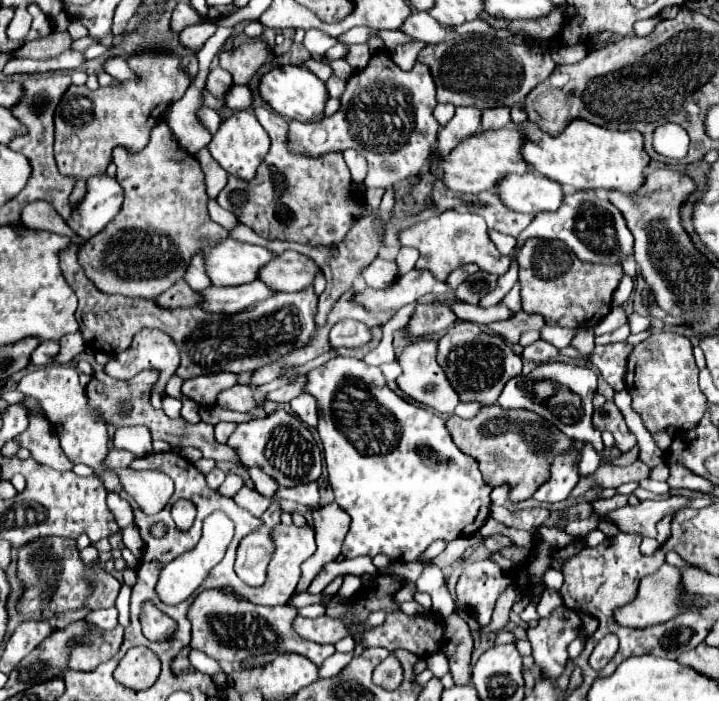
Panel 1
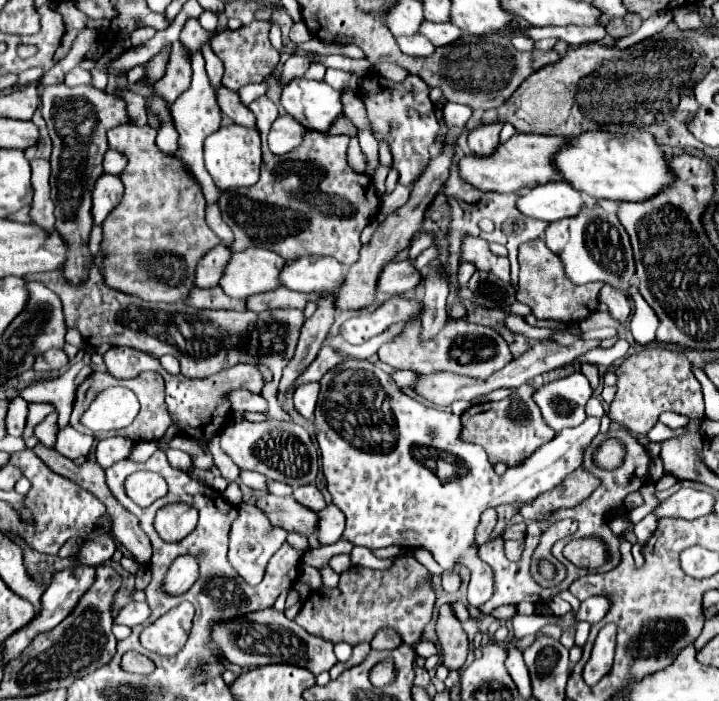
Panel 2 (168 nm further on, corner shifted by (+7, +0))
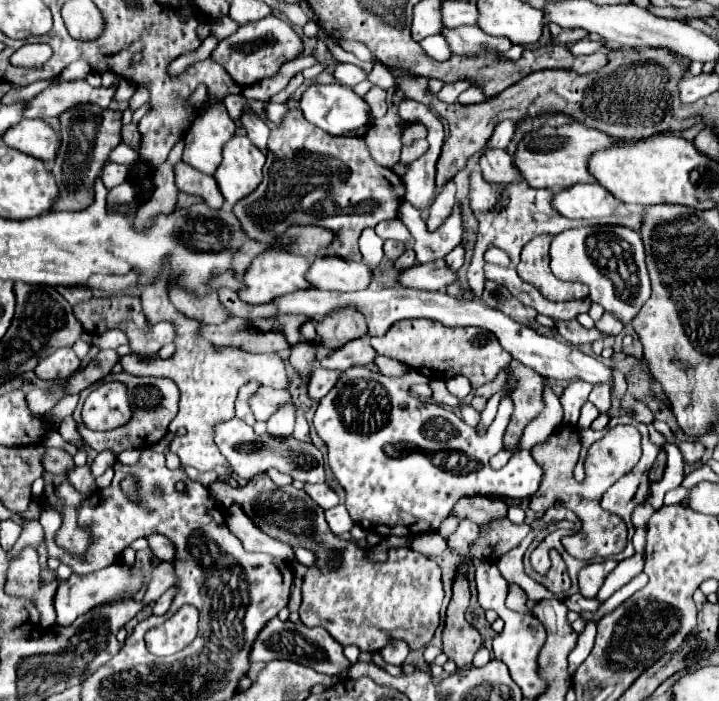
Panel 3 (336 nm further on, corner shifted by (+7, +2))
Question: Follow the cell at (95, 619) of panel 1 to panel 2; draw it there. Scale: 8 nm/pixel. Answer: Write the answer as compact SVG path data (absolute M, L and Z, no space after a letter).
M128 603L126 607L122 607L116 617L114 617L114 623L122 623L122 625L128 625L128 627L134 627L134 625L140 625L144 623L148 617L150 617L150 607L148 603Z

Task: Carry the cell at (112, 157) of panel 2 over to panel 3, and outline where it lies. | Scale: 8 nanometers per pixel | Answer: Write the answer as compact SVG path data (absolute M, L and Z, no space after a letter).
M120 143L118 147L112 149L110 153L110 161L112 163L120 163L120 165L126 165L126 167L132 167L136 161L138 161L138 151Z

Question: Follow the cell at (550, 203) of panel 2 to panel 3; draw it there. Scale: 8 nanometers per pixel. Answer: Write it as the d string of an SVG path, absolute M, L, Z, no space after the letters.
M580 183L558 191L552 197L552 209L568 219L598 219L606 215L628 215L622 201L614 199L604 187L596 183Z

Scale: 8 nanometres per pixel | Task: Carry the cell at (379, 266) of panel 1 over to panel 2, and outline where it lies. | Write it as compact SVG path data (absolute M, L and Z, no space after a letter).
M392 261L384 267L384 273L380 273L378 291L388 295L402 295L416 289L420 283L422 275L412 261Z

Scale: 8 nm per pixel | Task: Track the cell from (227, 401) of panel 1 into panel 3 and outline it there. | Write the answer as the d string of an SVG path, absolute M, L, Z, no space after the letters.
M260 387L252 397L250 397L250 409L254 413L254 417L258 421L266 421L280 403L290 401L288 391L278 391L278 389L270 389L270 387Z

